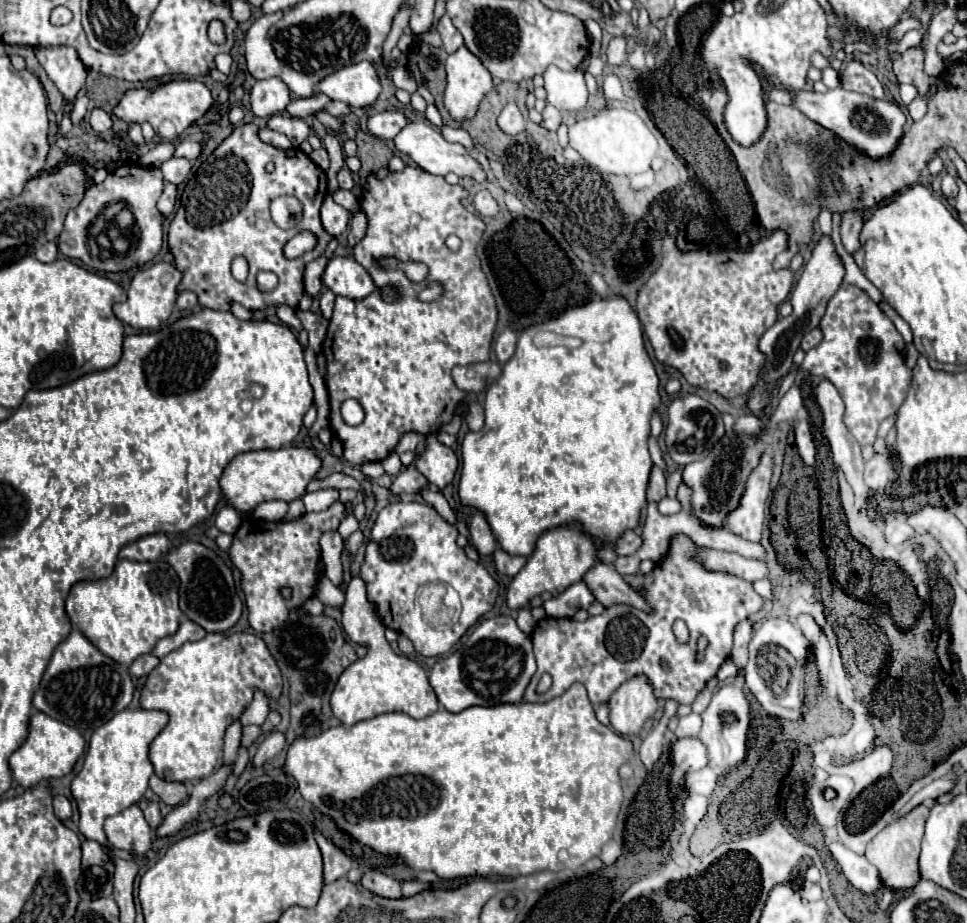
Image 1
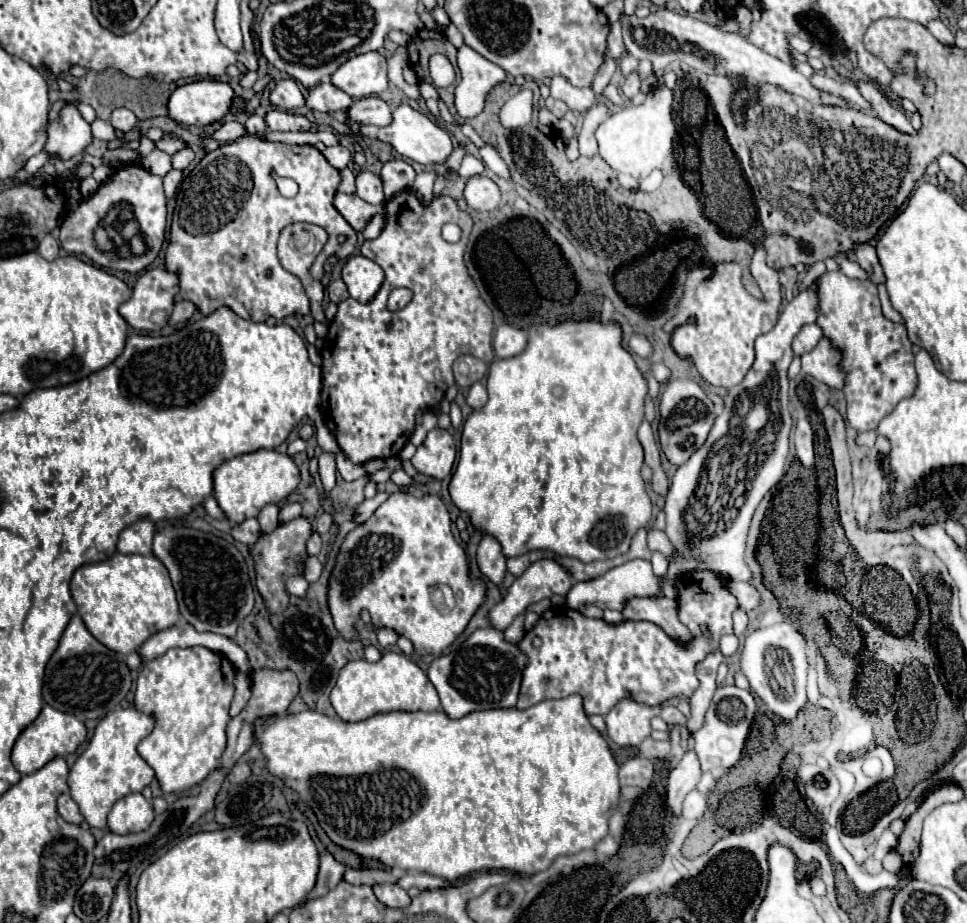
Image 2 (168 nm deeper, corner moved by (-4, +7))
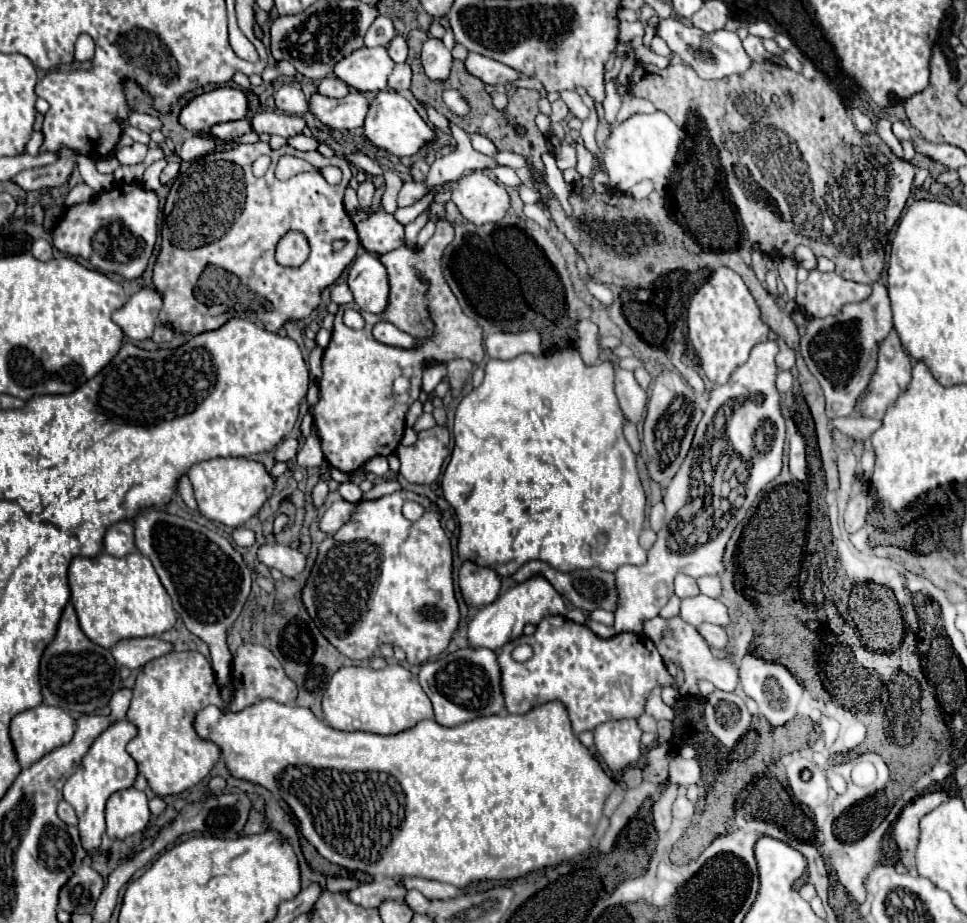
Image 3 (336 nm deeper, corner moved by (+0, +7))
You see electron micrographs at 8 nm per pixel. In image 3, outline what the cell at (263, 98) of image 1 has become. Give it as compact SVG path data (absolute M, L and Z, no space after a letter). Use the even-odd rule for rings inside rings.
M282 85L276 93L276 107L284 113L294 113L294 115L302 115L308 111L308 103L304 99L304 93L300 87L296 85Z

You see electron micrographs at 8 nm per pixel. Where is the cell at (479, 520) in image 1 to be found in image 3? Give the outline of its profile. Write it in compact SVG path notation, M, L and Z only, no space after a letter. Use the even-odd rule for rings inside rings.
M464 561L458 579L468 605L488 605L498 597L500 575L492 567L478 567L474 561Z

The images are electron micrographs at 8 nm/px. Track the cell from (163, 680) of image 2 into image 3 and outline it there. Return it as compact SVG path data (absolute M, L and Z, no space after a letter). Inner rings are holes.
M172 651L146 663L138 673L128 709L128 721L138 727L138 737L126 745L126 751L158 797L176 795L194 787L220 759L218 745L202 739L194 729L196 713L208 705L216 705L222 711L230 709L220 697L210 661L198 651Z

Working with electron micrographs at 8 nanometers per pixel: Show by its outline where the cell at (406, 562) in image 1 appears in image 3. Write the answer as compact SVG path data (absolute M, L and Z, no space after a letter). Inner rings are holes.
M396 491L392 495L384 495L380 499L374 499L374 501L360 501L356 511L352 513L352 519L342 525L342 529L330 537L326 537L320 545L320 551L318 551L318 559L316 559L316 565L306 581L306 587L302 591L302 601L310 613L310 617L314 619L316 627L324 633L324 637L346 657L350 659L370 659L374 657L378 645L394 645L394 647L402 647L406 651L406 659L412 663L412 665L422 665L430 659L436 659L450 643L456 627L458 627L458 621L460 621L460 609L458 609L458 603L456 603L456 595L454 595L454 579L452 579L452 545L450 539L446 537L444 529L442 529L442 523L440 523L440 515L436 511L430 509L432 507L432 501L428 497L422 497L422 495L416 495L412 491ZM404 501L418 501L426 511L424 515L418 519L418 521L408 521L404 515L402 515L402 505Z

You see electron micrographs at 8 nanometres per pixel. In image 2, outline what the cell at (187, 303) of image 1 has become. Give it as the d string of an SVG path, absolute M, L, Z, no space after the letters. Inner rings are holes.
M180 301L180 303L176 303L174 305L174 311L172 311L172 315L170 315L170 327L176 327L178 323L184 323L184 321L188 321L192 315L194 315L194 311L196 311L196 307L190 303L190 301Z

